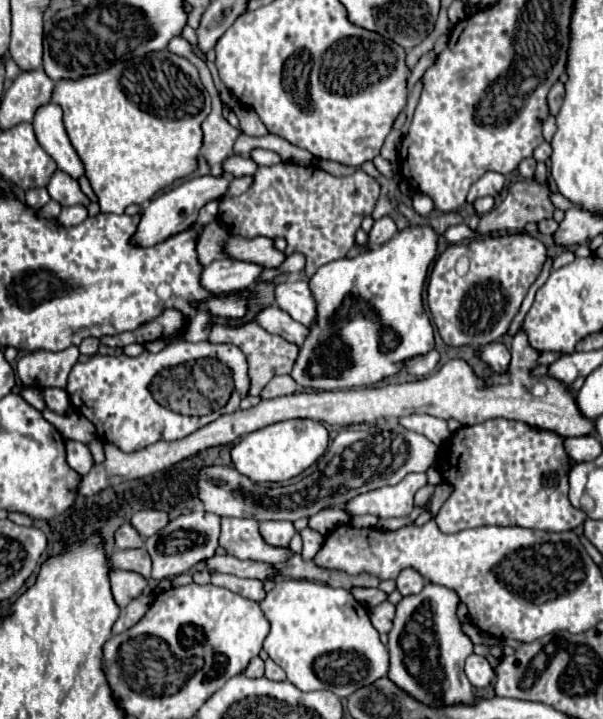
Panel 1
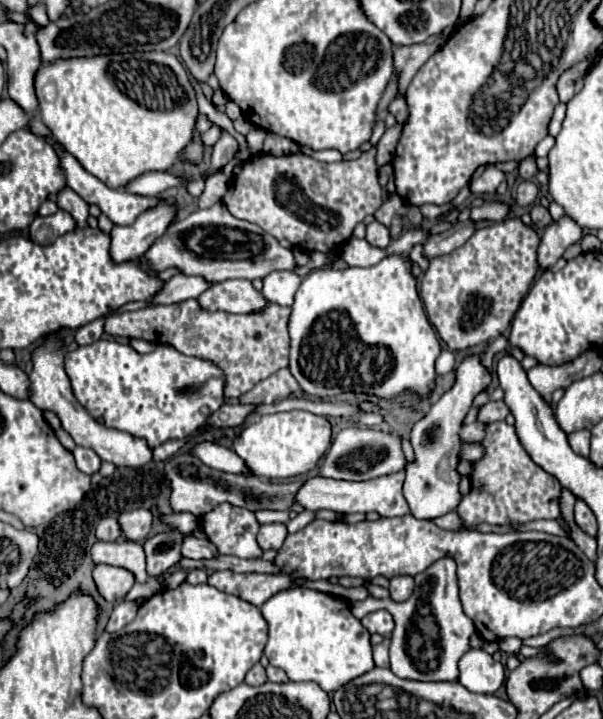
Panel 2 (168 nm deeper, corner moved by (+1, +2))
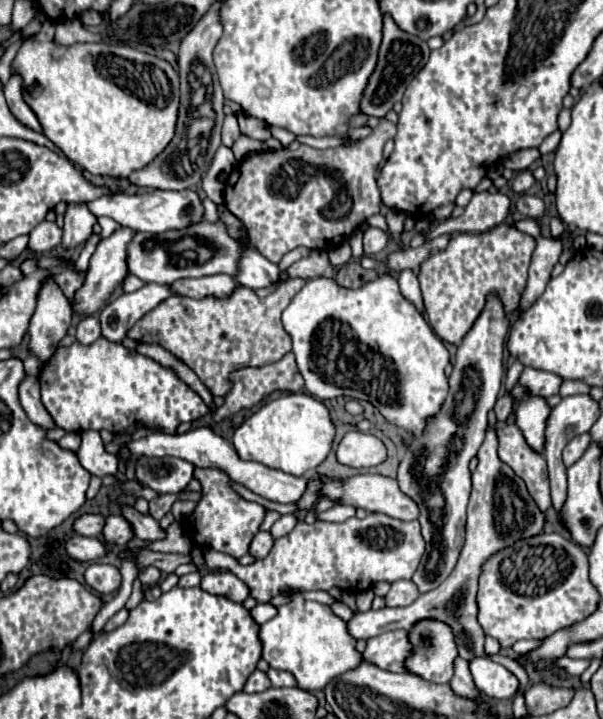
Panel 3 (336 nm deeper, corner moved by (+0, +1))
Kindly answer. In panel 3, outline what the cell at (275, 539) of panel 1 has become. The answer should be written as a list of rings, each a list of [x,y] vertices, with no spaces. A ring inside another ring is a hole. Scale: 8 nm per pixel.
[[[257,532],[255,538],[253,538],[253,542],[251,542],[251,546],[249,546],[249,554],[251,554],[253,558],[257,558],[257,560],[259,560],[259,558],[265,558],[265,556],[269,554],[271,546],[273,546],[271,534],[269,534],[269,532]]]

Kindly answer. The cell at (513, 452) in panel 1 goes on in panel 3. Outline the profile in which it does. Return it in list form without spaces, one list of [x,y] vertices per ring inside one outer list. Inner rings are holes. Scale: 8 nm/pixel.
[[[505,424],[497,428],[499,434],[499,458],[507,462],[515,474],[519,474],[527,482],[527,490],[531,490],[531,496],[535,502],[539,502],[541,510],[547,510],[551,506],[549,496],[549,478],[547,478],[547,464],[543,454],[535,452],[519,426]]]

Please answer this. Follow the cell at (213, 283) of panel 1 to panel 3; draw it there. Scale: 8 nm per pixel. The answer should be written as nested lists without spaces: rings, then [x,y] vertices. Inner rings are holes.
[[[145,284],[141,290],[131,294],[121,294],[117,300],[107,304],[101,314],[101,336],[111,342],[121,342],[127,336],[127,330],[149,310],[153,310],[163,298],[169,298],[173,292],[165,284]]]

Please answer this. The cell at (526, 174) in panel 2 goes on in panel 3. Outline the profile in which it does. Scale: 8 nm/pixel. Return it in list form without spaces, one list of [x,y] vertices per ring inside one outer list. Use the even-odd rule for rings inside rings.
[[[523,170],[523,172],[515,174],[511,188],[513,188],[515,192],[527,192],[527,190],[533,186],[533,182],[535,182],[533,174],[531,174],[531,172],[527,172],[527,170]]]

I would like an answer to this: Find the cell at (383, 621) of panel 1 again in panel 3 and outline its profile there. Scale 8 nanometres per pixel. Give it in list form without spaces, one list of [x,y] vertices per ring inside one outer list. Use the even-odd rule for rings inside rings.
[[[494,410],[488,414],[488,422],[491,428],[487,430],[485,442],[479,448],[479,464],[473,472],[473,490],[467,506],[467,538],[465,546],[461,550],[461,556],[457,560],[455,570],[449,574],[449,578],[439,584],[435,590],[421,594],[411,606],[405,608],[381,608],[381,610],[367,610],[367,612],[355,612],[351,620],[347,620],[347,632],[355,640],[367,640],[373,636],[379,636],[387,630],[397,630],[405,628],[411,630],[417,622],[421,620],[439,620],[445,622],[455,636],[457,644],[457,654],[465,658],[467,662],[485,656],[485,658],[495,658],[485,654],[483,650],[483,628],[477,622],[477,580],[483,572],[483,564],[497,554],[499,550],[513,546],[517,540],[537,536],[543,526],[545,526],[545,512],[535,504],[531,494],[525,488],[525,482],[497,456],[497,432],[495,432],[495,422],[497,422]]]

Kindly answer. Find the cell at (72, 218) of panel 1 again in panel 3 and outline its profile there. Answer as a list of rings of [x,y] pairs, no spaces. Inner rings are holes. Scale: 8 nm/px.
[[[43,220],[39,226],[35,226],[35,230],[29,234],[29,244],[27,248],[35,254],[43,254],[43,252],[51,252],[53,248],[57,248],[61,244],[61,228],[55,222],[47,222]]]

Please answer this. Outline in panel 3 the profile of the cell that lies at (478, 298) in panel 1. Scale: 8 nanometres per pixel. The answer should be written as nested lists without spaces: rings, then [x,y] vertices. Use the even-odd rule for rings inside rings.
[[[507,222],[481,234],[451,234],[449,244],[431,254],[417,274],[433,332],[449,344],[459,344],[481,314],[489,292],[497,292],[507,314],[511,314],[525,288],[533,250],[535,238],[515,230]]]

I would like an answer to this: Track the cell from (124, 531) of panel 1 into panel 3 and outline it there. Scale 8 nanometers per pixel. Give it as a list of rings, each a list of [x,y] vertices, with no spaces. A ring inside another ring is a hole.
[[[81,514],[73,522],[73,530],[81,536],[101,536],[103,530],[103,516],[101,514]]]

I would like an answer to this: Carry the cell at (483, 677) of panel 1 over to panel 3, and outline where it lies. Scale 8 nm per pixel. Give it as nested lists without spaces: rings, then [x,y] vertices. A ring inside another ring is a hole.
[[[475,658],[471,662],[471,674],[477,690],[489,698],[513,698],[519,688],[519,680],[505,666],[487,658]]]

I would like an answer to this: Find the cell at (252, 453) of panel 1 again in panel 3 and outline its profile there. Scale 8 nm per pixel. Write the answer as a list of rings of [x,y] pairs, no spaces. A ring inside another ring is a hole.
[[[285,394],[269,400],[253,412],[233,434],[233,446],[241,460],[253,460],[293,476],[313,472],[329,454],[335,436],[327,406],[309,394]]]

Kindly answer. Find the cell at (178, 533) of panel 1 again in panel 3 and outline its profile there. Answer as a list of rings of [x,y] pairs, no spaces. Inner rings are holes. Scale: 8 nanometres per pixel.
[[[147,566],[147,568],[141,570],[139,580],[141,580],[143,586],[155,586],[159,582],[159,576],[161,576],[161,572],[155,566]]]

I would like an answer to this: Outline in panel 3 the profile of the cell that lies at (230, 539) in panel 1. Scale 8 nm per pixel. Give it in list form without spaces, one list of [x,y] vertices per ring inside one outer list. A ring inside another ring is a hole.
[[[195,468],[193,478],[199,480],[199,484],[201,484],[201,498],[199,498],[195,510],[185,518],[185,526],[183,526],[185,532],[201,548],[207,546],[207,548],[213,548],[217,552],[229,554],[233,558],[241,558],[243,554],[247,554],[249,544],[251,544],[253,536],[257,534],[263,518],[265,518],[267,508],[257,504],[257,502],[249,502],[249,500],[241,498],[231,488],[231,478],[223,470]]]

